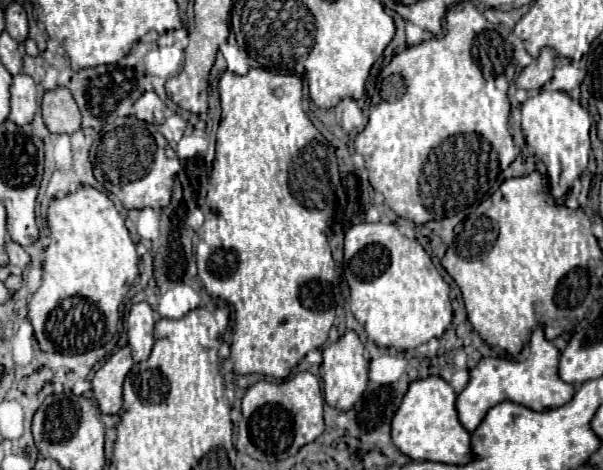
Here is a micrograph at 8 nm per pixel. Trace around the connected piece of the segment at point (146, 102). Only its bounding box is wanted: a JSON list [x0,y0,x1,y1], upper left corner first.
[132,91,166,125]

